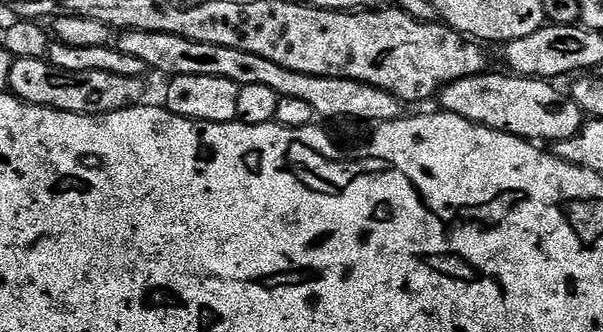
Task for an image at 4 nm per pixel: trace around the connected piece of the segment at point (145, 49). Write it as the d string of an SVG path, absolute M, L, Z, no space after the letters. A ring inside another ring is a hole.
M125 30L117 38L120 39L117 42L115 39L115 49L126 56L134 56L134 60L142 60L149 71L157 70L158 73L168 74L172 78L222 76L222 80L234 80L234 84L241 87L262 84L262 88L274 88L274 92L281 98L306 100L306 104L310 104L310 108L314 108L321 119L357 118L360 122L379 124L392 122L402 114L400 99L382 88L349 78L327 78L290 72L290 68L282 68L282 64L274 64L274 60L262 60L262 56L254 56L254 52L242 52L242 48L222 48L222 44L206 44L166 32Z

